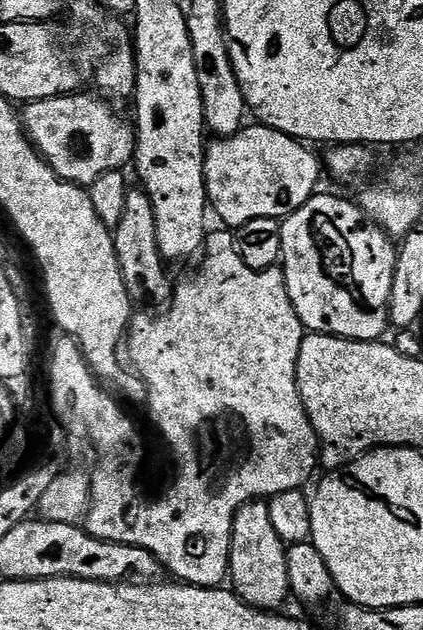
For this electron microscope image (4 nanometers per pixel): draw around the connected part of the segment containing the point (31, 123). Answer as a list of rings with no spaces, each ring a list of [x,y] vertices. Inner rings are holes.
[[[76,92],[61,98],[46,98],[26,103],[21,121],[31,145],[66,182],[90,188],[106,173],[122,171],[135,157],[135,131],[132,123],[115,115],[110,101],[90,98]],[[107,101],[107,102],[102,102]]]

